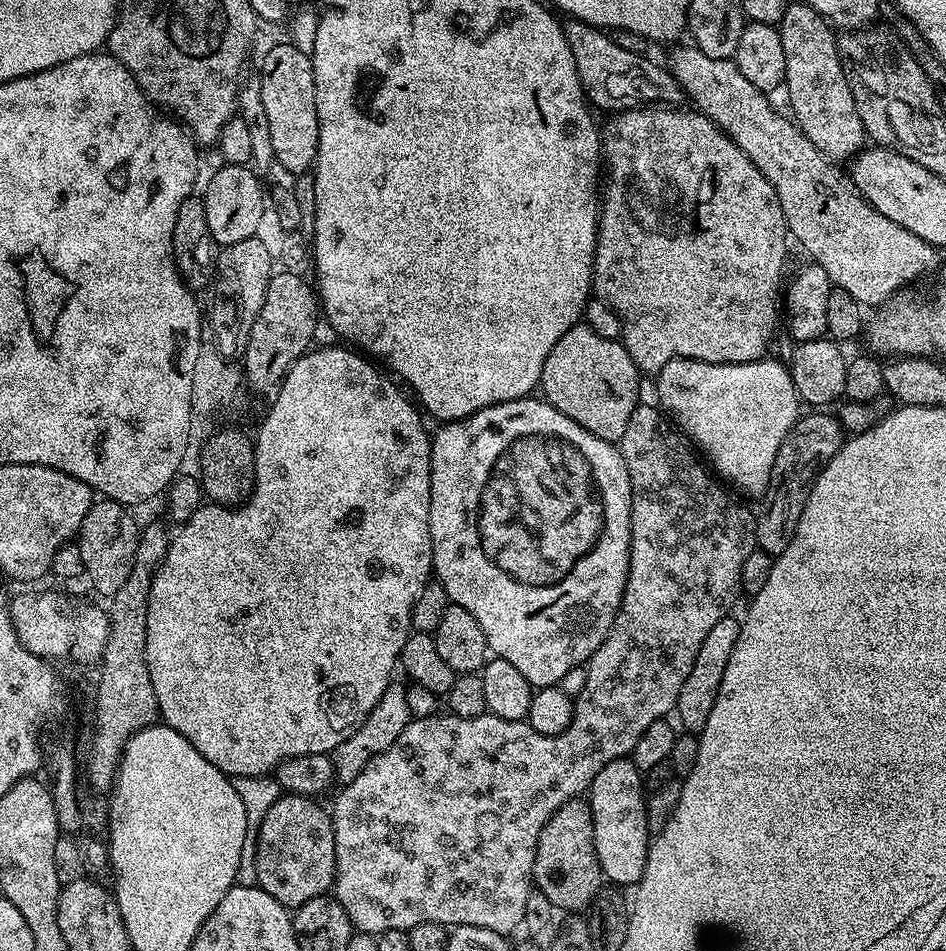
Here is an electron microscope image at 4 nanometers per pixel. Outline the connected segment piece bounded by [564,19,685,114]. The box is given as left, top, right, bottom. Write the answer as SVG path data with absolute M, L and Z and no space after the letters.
M569 19L564 24L566 42L570 42L570 54L574 54L574 66L578 70L580 85L585 97L593 109L615 114L628 112L632 108L643 108L645 106L676 106L685 99L684 91L680 89L680 83L672 76L671 71L663 63L655 64L636 52L631 52L624 44L615 40L615 35L609 34L603 28L596 28L593 24L587 24L581 20Z

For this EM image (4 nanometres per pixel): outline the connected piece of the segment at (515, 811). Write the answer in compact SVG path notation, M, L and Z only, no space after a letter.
M647 402L637 404L634 414L630 414L630 422L626 422L626 434L618 442L618 447L620 456L628 463L632 487L632 545L628 581L624 587L620 609L602 646L598 646L596 653L588 659L586 686L579 696L575 697L576 713L572 716L570 726L557 736L543 736L525 721L507 720L491 714L474 718L437 714L417 716L409 720L406 730L398 734L398 742L394 742L390 750L382 750L382 754L373 756L356 777L343 785L344 789L337 794L332 806L330 805L336 855L334 898L340 903L342 910L346 910L355 931L375 934L386 930L407 930L422 922L434 922L445 926L458 924L482 926L486 930L494 930L501 934L512 934L515 928L519 929L526 914L526 898L534 890L532 871L538 850L538 838L550 817L568 800L583 797L591 789L598 770L602 770L606 762L623 760L631 754L638 738L642 738L642 733L646 730L646 726L650 726L650 722L665 719L669 715L667 712L671 713L675 709L678 694L682 694L682 682L686 682L687 676L690 675L694 658L698 658L698 649L701 648L706 634L710 634L710 629L731 613L732 603L740 588L742 565L757 547L756 518L753 509L743 508L735 500L737 499L735 495L727 496L719 488L721 485L714 479L713 473L701 463L697 453L689 447L685 437L673 427L669 417L659 407L651 408Z

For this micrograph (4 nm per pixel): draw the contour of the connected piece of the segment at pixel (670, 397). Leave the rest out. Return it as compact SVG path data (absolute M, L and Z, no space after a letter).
M765 358L745 364L671 360L660 368L655 380L656 396L660 399L659 407L671 417L675 427L699 449L702 456L704 451L703 459L711 465L715 475L721 481L729 480L737 488L737 493L745 492L748 496L756 496L755 498L763 497L770 486L770 470L774 470L778 446L782 446L786 434L790 434L802 412L802 401L796 394L791 371L776 358Z

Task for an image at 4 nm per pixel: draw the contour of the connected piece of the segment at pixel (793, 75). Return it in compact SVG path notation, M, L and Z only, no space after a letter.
M792 2L778 27L782 50L786 50L784 84L788 88L788 104L792 107L795 124L829 161L851 161L865 147L866 133L840 60L836 45L838 36L833 25L807 2Z

